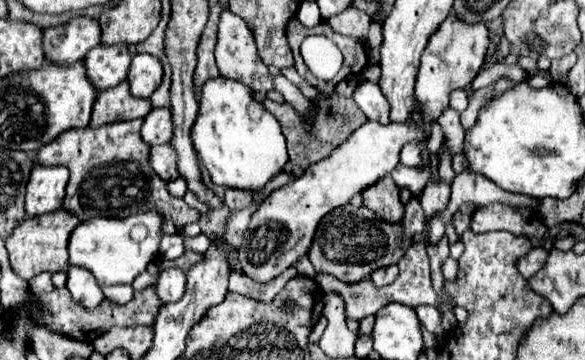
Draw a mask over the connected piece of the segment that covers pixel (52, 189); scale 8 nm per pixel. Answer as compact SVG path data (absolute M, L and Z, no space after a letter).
M35 164L25 194L27 216L35 218L59 210L63 204L65 186L67 186L65 168L43 168L41 164Z

